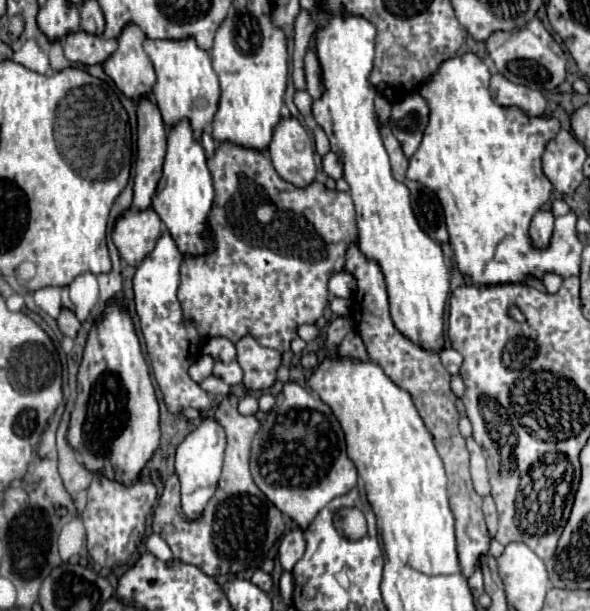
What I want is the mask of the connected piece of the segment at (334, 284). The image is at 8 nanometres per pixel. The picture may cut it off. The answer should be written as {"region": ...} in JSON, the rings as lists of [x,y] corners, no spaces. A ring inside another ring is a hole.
{"region":[[[342,270],[342,272],[336,272],[332,278],[330,278],[330,284],[328,284],[328,290],[332,296],[336,298],[352,298],[354,290],[356,290],[356,280],[350,272]]]}

